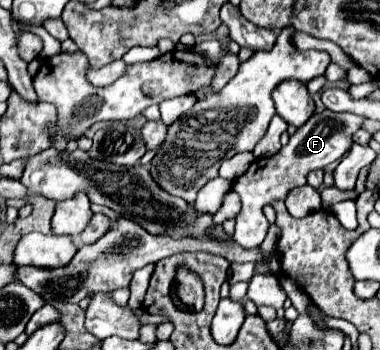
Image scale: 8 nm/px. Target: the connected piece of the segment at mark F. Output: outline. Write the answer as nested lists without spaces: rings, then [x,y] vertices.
[[[321,111],[315,113],[303,127],[299,127],[289,143],[279,149],[273,157],[257,159],[249,165],[249,169],[233,183],[233,191],[239,193],[243,201],[243,209],[237,215],[237,225],[233,233],[233,241],[245,249],[255,249],[263,243],[269,229],[269,223],[263,215],[263,207],[273,199],[285,199],[287,189],[297,185],[305,185],[309,171],[325,169],[327,165],[339,161],[351,147],[353,147],[353,133],[363,127],[363,117],[355,113],[335,113],[335,111]]]

